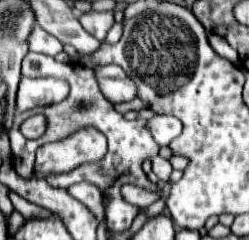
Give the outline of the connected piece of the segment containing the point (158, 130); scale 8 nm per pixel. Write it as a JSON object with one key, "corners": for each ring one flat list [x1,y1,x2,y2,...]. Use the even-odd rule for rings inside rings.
{"corners":[[165,114,151,118,149,128,159,146,167,146,173,138,177,138,181,134,181,122,175,120,173,116,165,116]]}

